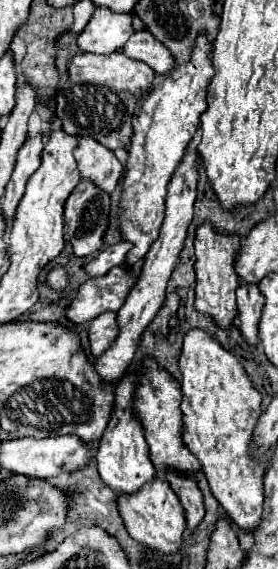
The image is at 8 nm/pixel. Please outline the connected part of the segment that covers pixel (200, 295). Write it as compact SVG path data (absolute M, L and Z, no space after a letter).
M202 222L196 228L194 252L196 252L196 310L212 316L222 328L228 328L236 316L236 288L238 276L234 272L234 254L240 250L240 238L230 234L218 234L214 224Z

